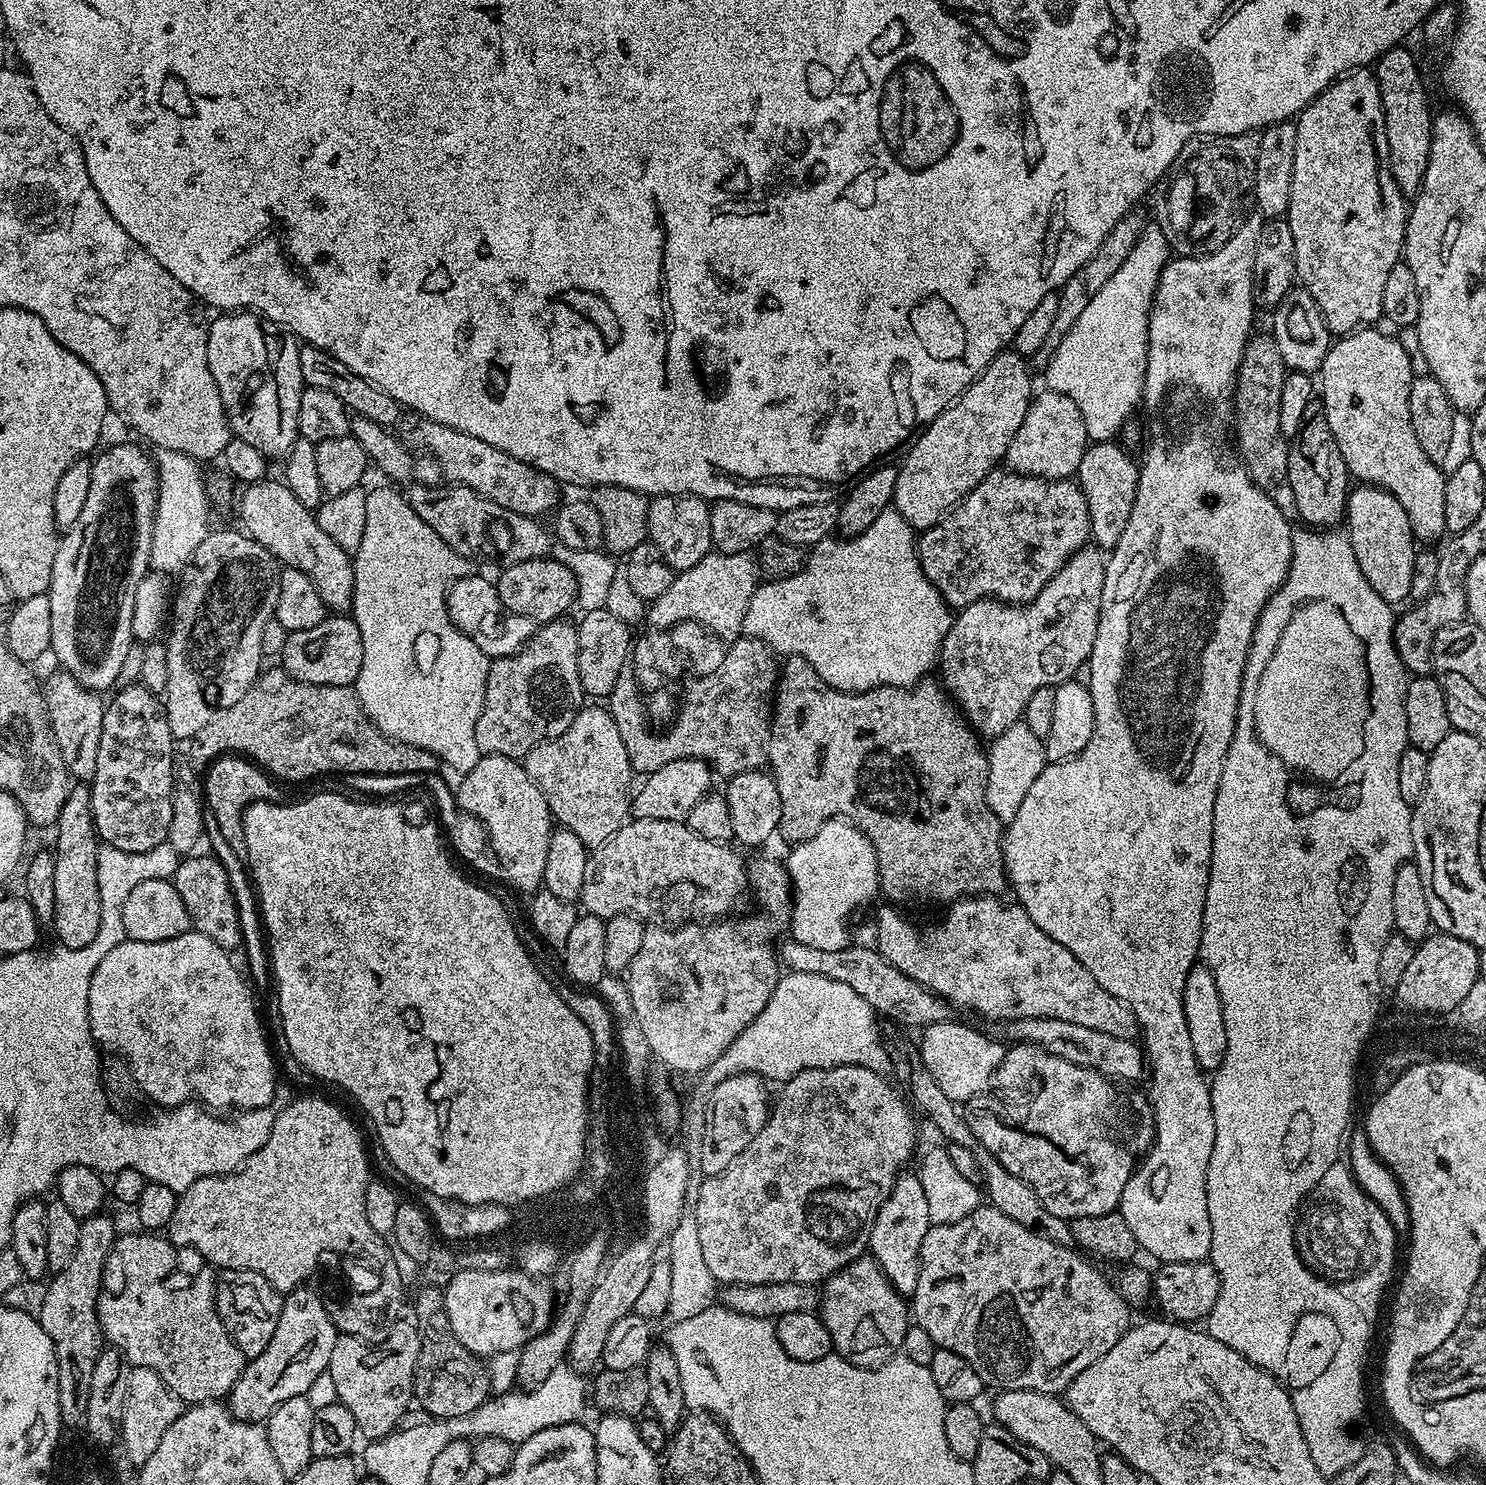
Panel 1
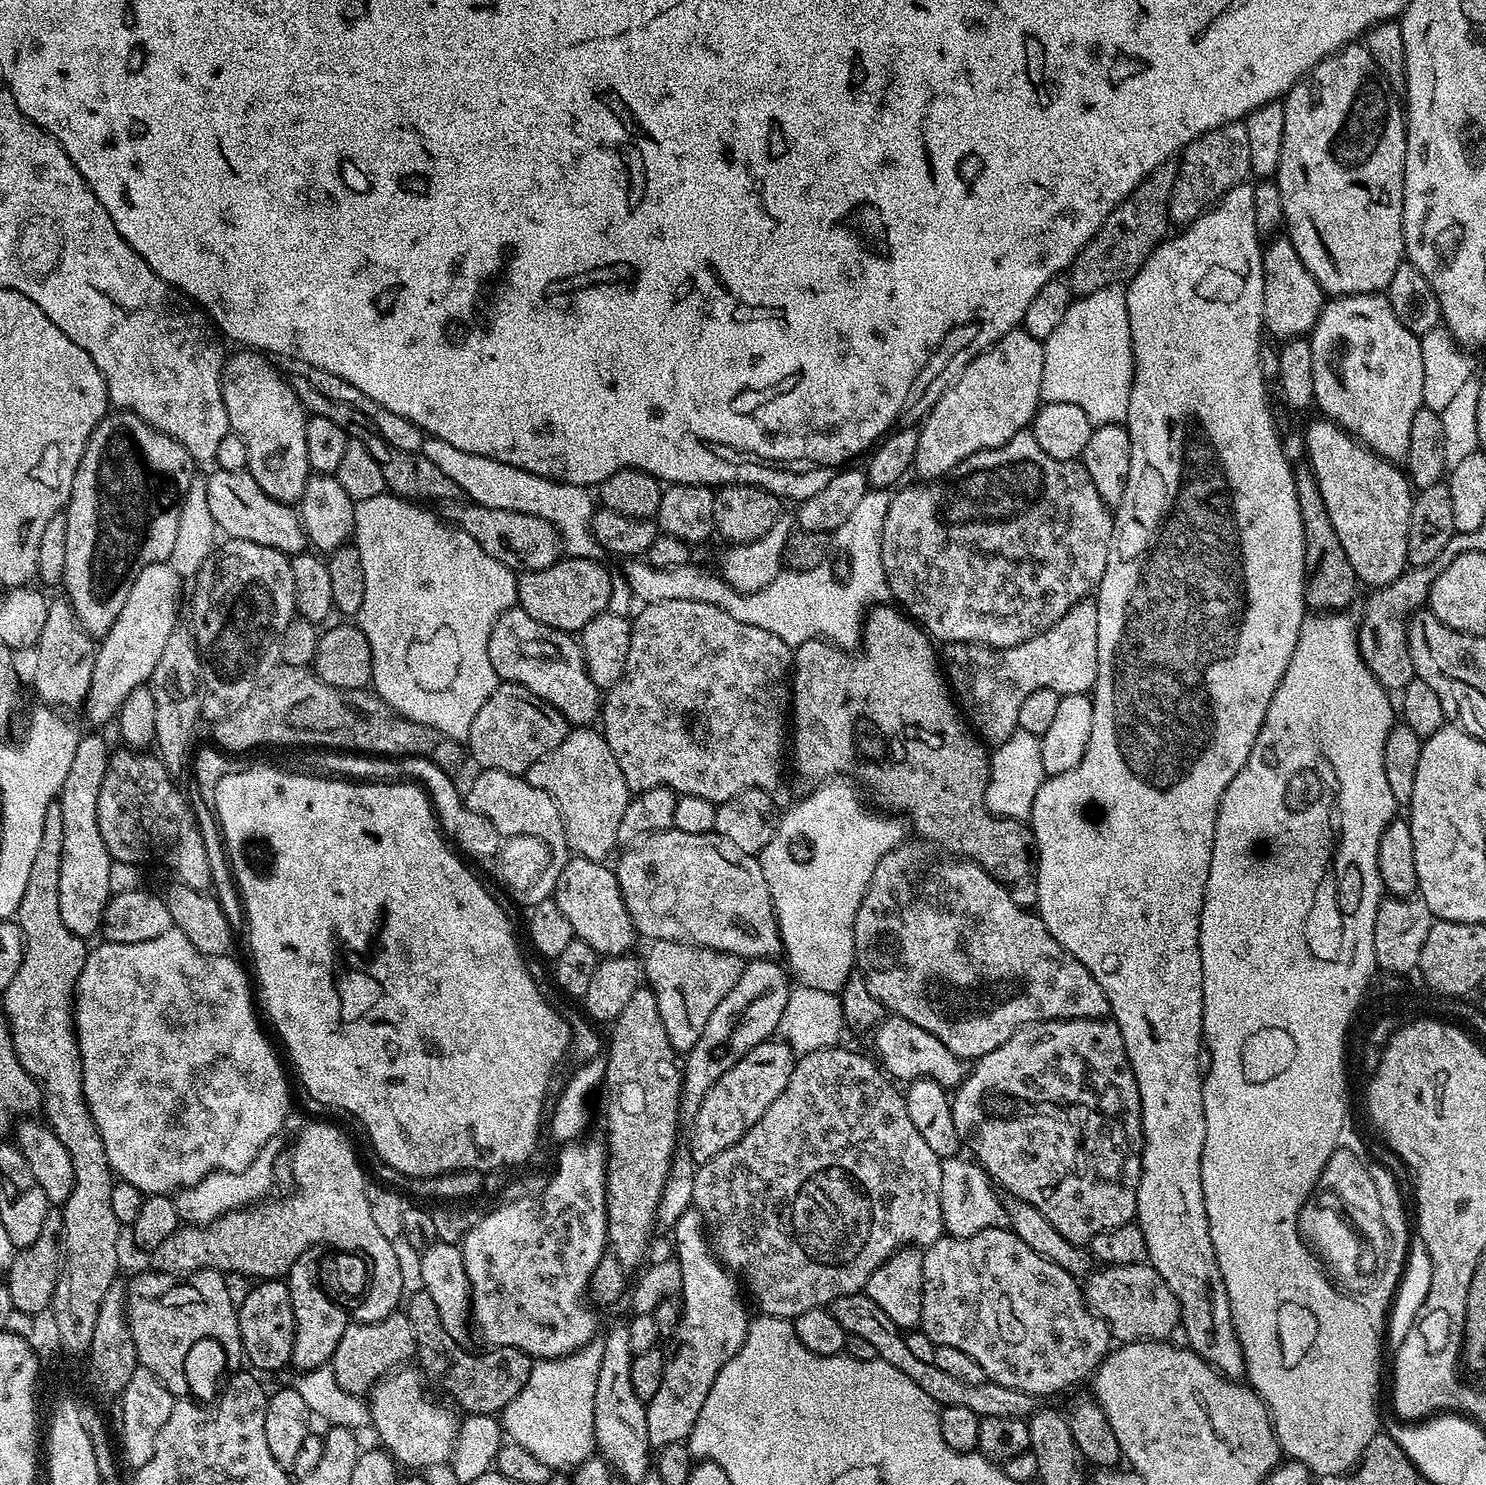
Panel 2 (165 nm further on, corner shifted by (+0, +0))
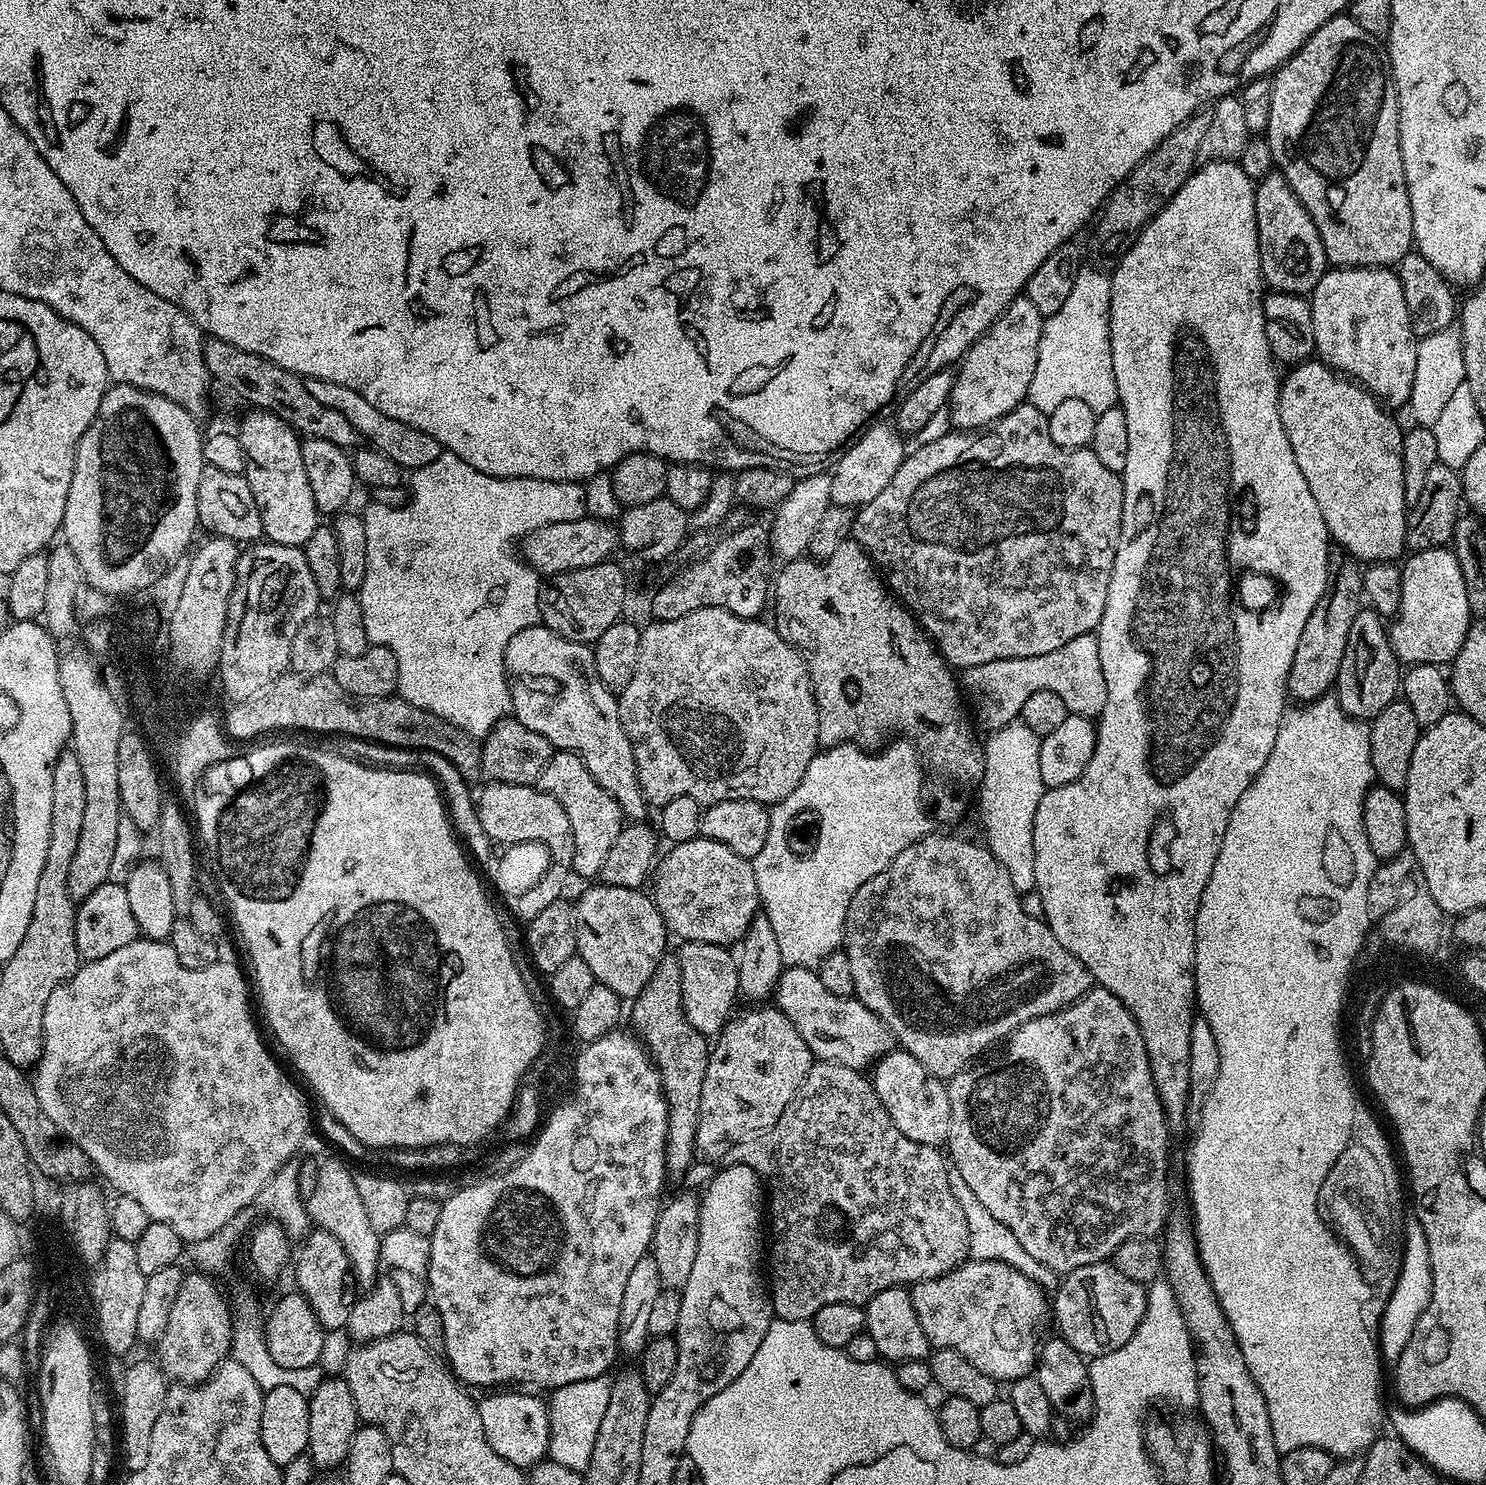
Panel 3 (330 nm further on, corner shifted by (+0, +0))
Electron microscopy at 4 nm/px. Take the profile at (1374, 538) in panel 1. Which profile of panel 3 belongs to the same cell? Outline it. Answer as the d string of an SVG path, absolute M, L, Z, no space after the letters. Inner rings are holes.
M1319 359L1305 360L1303 364L1295 365L1292 372L1280 382L1280 397L1278 410L1282 418L1282 426L1286 430L1286 438L1290 438L1290 450L1294 450L1294 462L1298 462L1298 470L1302 470L1302 478L1306 478L1306 486L1310 486L1310 494L1314 494L1314 502L1318 502L1318 510L1322 510L1322 518L1328 527L1328 535L1336 540L1341 549L1357 562L1396 562L1406 552L1406 522L1408 521L1409 505L1404 501L1404 483L1402 482L1402 446L1404 432L1396 425L1391 411L1362 384L1339 373L1335 368L1329 368Z

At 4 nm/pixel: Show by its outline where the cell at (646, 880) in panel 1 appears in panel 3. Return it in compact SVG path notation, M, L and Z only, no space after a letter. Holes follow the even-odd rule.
M703 838L673 844L667 850L669 852L665 856L663 853L655 865L650 880L650 895L656 901L656 909L662 914L669 933L673 937L681 936L681 941L694 944L739 945L750 922L762 908L751 859L734 854L734 850L730 850L730 846L722 846L722 842Z

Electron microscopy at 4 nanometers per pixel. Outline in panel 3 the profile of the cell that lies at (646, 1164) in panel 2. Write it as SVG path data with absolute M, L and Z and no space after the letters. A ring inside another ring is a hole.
M665 954L657 962L654 974L650 974L650 980L631 1004L631 1031L648 1049L653 1064L660 1072L664 1097L668 1103L668 1170L673 1177L680 1176L694 1161L698 1110L702 1102L702 1078L706 1078L710 1040L694 1030L694 1026L690 1026L690 1022L684 1017L679 955Z

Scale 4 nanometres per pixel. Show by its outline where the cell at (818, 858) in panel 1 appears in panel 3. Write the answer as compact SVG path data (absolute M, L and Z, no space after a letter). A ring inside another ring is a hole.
M896 738L887 746L879 750L865 750L854 744L835 744L832 748L824 748L817 751L815 758L806 766L806 774L802 774L802 782L786 794L778 803L771 805L768 817L770 818L770 830L766 834L766 843L762 850L751 857L754 878L758 882L758 894L762 905L762 914L770 918L770 926L774 929L774 935L778 937L778 947L782 953L782 962L790 968L819 969L820 963L828 957L831 952L837 951L844 943L844 923L846 922L846 910L850 910L850 902L854 894L858 894L860 887L874 874L882 874L906 850L906 846L914 846L922 837L933 831L934 820L931 815L924 813L924 780L926 772L922 767L922 761L916 748L903 738Z

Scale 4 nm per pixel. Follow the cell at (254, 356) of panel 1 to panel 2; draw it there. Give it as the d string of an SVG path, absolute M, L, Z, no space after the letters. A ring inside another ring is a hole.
M236 350L227 357L222 369L222 398L228 415L228 427L246 442L246 471L274 498L295 505L308 481L306 458L306 413L291 383L280 377L267 355L256 350Z

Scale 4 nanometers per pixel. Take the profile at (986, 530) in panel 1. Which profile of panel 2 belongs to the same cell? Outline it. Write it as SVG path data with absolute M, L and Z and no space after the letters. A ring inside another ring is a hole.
M1030 430L1014 434L1010 442L997 448L987 448L970 458L962 460L947 476L938 480L915 482L909 488L901 487L886 510L882 526L882 570L888 583L891 599L911 619L915 620L929 637L936 642L966 642L967 644L986 644L990 648L1009 648L1018 646L1038 634L1042 634L1058 618L1062 618L1080 600L1087 600L1099 589L1100 579L1106 570L1106 558L1110 554L1110 542L1114 527L1114 516L1107 504L1098 498L1090 474L1086 474L1083 463L1075 460L1055 460L1038 446L1038 438Z

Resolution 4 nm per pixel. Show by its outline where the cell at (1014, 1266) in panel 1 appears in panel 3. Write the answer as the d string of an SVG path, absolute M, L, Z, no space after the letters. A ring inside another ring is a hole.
M969 1258L954 1270L950 1270L938 1278L923 1280L920 1284L911 1285L910 1291L914 1302L914 1310L918 1313L918 1322L922 1322L922 1331L926 1334L929 1345L933 1349L949 1348L950 1350L958 1350L958 1354L962 1354L962 1358L974 1362L974 1366L978 1366L978 1370L982 1370L982 1374L990 1374L990 1378L994 1378L998 1382L1023 1380L1033 1375L1036 1366L1036 1353L1042 1343L1040 1331L1043 1330L1044 1323L1049 1323L1050 1320L1050 1300L1044 1289L1031 1281L1030 1278L1026 1278L1026 1275L1019 1273L1014 1266L1007 1265L1002 1260L982 1261Z

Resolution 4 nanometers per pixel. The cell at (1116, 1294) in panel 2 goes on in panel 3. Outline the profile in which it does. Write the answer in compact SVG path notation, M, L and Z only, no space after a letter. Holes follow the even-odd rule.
M1109 1261L1091 1263L1067 1273L1052 1296L1052 1318L1058 1326L1057 1331L1067 1343L1078 1350L1085 1358L1105 1356L1121 1349L1133 1337L1133 1332L1141 1324L1148 1301L1147 1287L1134 1282L1118 1271Z

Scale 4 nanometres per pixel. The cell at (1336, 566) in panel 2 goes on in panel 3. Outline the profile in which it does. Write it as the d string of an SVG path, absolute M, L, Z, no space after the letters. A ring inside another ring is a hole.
M1340 550L1329 551L1328 579L1330 587L1322 594L1318 606L1314 606L1302 630L1302 638L1298 638L1294 662L1290 662L1288 695L1296 702L1319 700L1335 685L1336 675L1342 666L1342 654L1346 654L1346 638L1350 638L1350 626L1354 626L1354 618L1358 618L1366 604L1364 574L1361 565L1351 556Z

